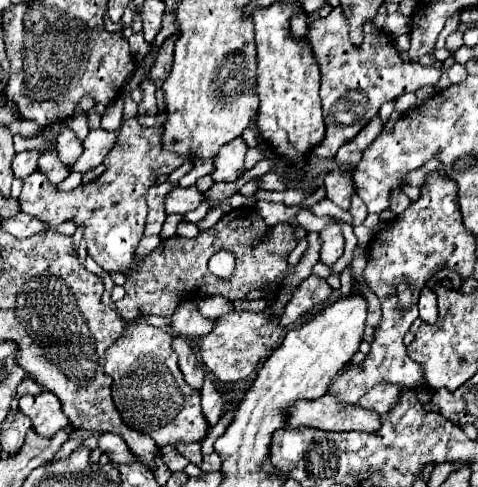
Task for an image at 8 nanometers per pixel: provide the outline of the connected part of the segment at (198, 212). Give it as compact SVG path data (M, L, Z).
M203 193L203 200L200 206L196 210L184 214L183 219L185 221L197 224L201 219L205 217L208 211L208 203L206 201L205 194Z

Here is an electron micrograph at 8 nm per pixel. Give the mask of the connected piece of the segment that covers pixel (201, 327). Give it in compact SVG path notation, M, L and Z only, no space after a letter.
M184 301L180 303L180 307L176 309L176 313L172 315L172 325L170 325L170 331L174 335L182 335L182 337L192 337L192 339L198 339L198 337L204 337L212 331L216 319L210 319L210 317L204 317L200 311L198 311L198 305L194 301Z

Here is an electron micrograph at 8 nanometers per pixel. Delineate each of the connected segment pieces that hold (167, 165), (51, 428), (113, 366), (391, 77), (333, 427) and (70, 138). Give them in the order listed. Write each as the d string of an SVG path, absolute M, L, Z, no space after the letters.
M136 117L126 119L120 127L118 133L118 141L116 147L106 155L104 165L106 171L86 183L76 187L74 191L58 191L56 185L52 185L44 173L40 173L38 169L28 175L28 179L24 179L24 187L20 193L20 205L24 213L30 213L34 217L38 217L40 221L44 221L48 227L58 227L60 223L64 223L66 219L72 219L76 225L84 225L84 239L88 243L88 255L104 269L104 271L118 271L122 273L124 269L128 269L134 251L144 235L144 221L146 221L146 191L156 183L156 179L160 175L172 173L174 169L178 169L184 161L188 159L176 159L176 155L168 155L168 151L162 149L162 127L144 127L138 123Z
M42 391L40 395L22 395L20 411L32 419L36 433L46 439L68 427L68 417L62 413L62 403L50 391Z
M142 313L138 315L138 323L128 327L128 331L108 347L104 371L114 379L112 397L124 423L150 435L158 447L168 443L176 445L178 441L194 443L208 435L210 425L200 407L200 391L188 387L184 381L172 349L172 335L148 325Z
M340 7L332 9L332 13L324 19L316 19L310 23L310 47L318 59L318 67L322 73L320 99L322 113L326 123L326 139L320 147L314 149L318 157L334 159L336 151L354 139L360 129L378 115L382 103L392 101L408 91L418 91L424 85L434 87L442 75L436 67L422 67L420 63L404 63L396 53L392 39L374 23L364 25L364 43L354 47L348 37L348 23L340 11Z
M324 395L316 401L300 401L292 407L288 417L290 427L306 425L322 431L368 431L380 429L380 415L358 405L344 407L336 403L336 395Z
M62 125L62 133L58 135L58 157L64 165L76 163L76 159L82 155L82 141L74 135L72 129Z

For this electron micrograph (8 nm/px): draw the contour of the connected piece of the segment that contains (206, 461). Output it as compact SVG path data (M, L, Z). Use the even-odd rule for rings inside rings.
M214 451L212 455L208 455L208 457L204 457L202 459L202 463L198 465L202 471L220 471L220 465L222 465L222 461L220 461L220 455Z

